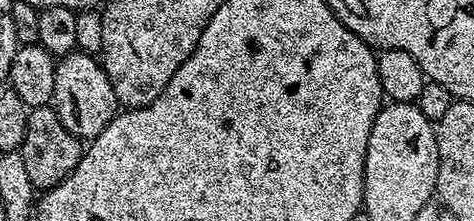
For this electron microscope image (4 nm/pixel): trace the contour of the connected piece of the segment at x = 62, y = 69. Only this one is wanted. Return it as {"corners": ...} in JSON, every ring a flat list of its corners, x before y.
{"corners":[[73,51,70,55,62,55,56,60,55,93,52,106,59,121,79,140,91,141,118,114,119,104,115,97,115,89,111,89,111,81,105,68,101,66,98,56,89,55,85,51]]}

